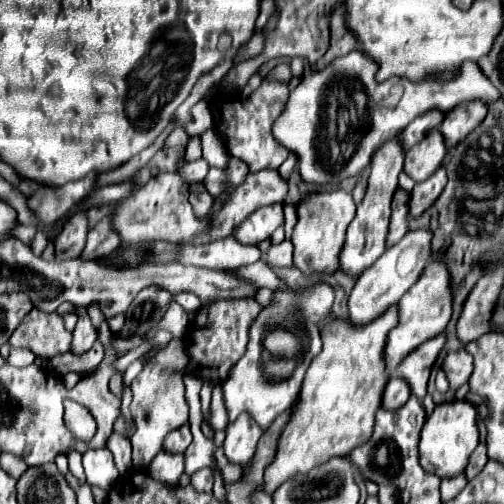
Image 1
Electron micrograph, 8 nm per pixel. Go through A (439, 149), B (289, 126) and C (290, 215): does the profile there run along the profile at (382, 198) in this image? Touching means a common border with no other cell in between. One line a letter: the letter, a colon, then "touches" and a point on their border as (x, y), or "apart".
A: touches (404, 159)
B: touches (378, 148)
C: apart

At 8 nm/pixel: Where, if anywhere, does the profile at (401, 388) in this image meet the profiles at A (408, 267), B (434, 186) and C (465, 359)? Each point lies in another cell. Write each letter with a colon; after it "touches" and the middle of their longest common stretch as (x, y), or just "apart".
A: apart
B: apart
C: apart

